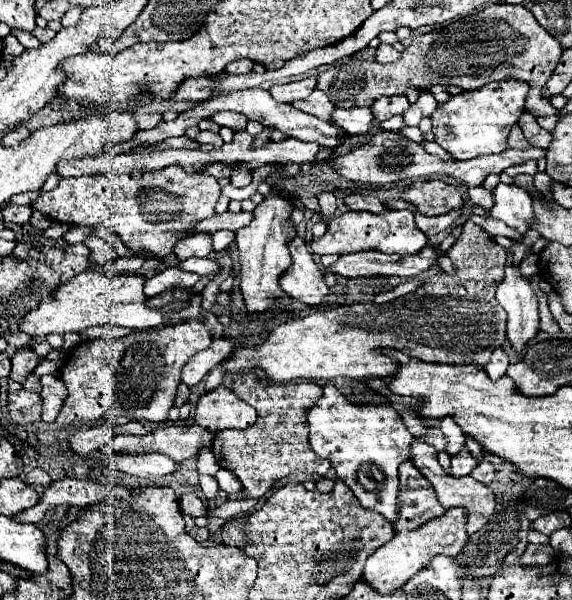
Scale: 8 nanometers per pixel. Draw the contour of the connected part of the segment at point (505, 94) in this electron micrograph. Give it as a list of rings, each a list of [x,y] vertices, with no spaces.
[[[488,83],[486,87],[480,87],[476,91],[462,91],[460,95],[450,97],[448,103],[440,105],[432,113],[432,131],[436,135],[436,143],[446,149],[456,161],[468,161],[480,155],[506,151],[508,133],[524,113],[524,101],[528,91],[530,87],[526,87],[526,83]]]

